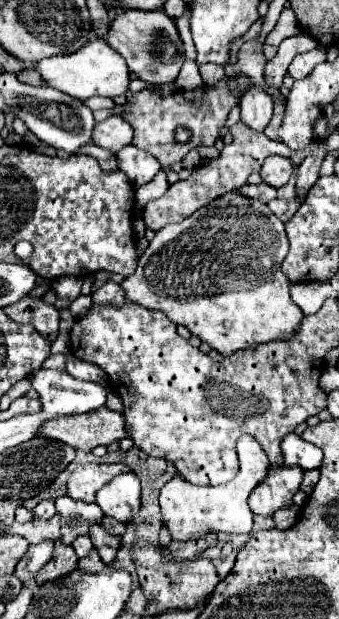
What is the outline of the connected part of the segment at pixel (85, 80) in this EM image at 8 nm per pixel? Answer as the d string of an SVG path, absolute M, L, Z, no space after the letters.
M100 38L90 40L88 46L82 46L80 50L72 54L58 54L52 58L42 58L40 62L34 64L34 68L40 72L42 80L48 86L78 100L86 100L90 96L108 96L108 98L120 96L128 90L128 82L130 82L130 72L126 68L124 58L120 58L120 54L114 52Z

